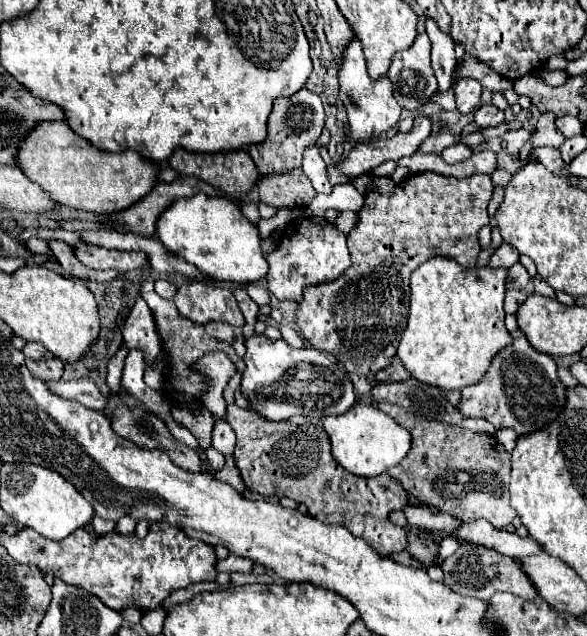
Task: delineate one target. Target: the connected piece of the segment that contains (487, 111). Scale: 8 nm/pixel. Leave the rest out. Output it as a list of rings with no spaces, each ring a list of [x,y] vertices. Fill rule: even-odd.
[[[493,103],[489,105],[481,105],[477,111],[475,111],[475,123],[479,127],[495,127],[499,123],[505,121],[505,115],[501,109],[497,109]]]

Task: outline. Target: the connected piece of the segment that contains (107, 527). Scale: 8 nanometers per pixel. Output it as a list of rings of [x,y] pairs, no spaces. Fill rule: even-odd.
[[[93,517],[91,525],[93,525],[95,533],[99,533],[99,535],[107,535],[107,533],[111,533],[115,529],[115,523],[113,521],[103,521],[101,517]]]

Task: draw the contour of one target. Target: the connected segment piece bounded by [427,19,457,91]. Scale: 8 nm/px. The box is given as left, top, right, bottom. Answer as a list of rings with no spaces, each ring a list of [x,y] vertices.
[[[427,19],[427,35],[429,35],[431,45],[433,45],[431,67],[435,69],[435,77],[437,77],[437,85],[439,85],[437,91],[447,91],[451,87],[451,75],[453,75],[453,69],[457,65],[453,41],[431,19]]]

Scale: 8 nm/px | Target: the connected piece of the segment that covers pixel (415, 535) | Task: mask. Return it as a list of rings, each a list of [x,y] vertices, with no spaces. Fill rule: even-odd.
[[[407,525],[405,531],[407,531],[407,535],[405,535],[407,537],[407,547],[405,547],[407,553],[413,559],[417,559],[423,569],[429,569],[429,567],[437,565],[435,555],[439,551],[439,545],[435,545],[435,541],[427,541],[427,531],[429,529]]]

